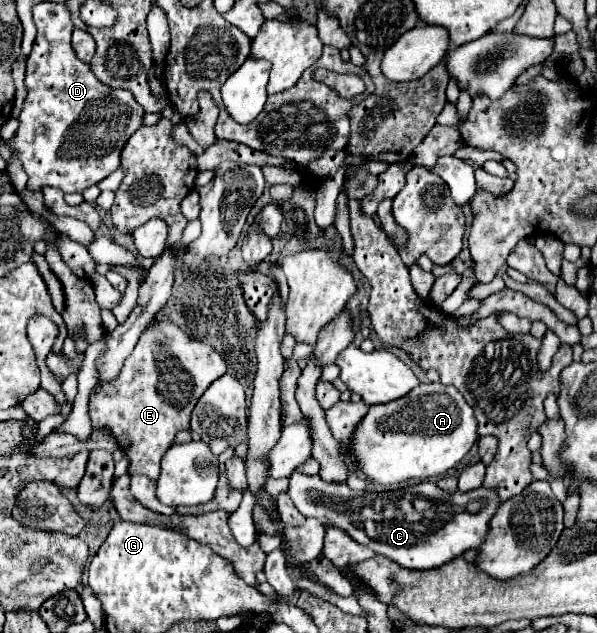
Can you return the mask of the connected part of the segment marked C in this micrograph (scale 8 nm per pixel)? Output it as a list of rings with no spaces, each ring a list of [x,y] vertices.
[[[300,471],[292,473],[288,495],[290,495],[290,491],[292,491],[292,501],[294,501],[296,509],[304,517],[316,517],[316,519],[320,519],[320,523],[330,521],[332,527],[346,531],[358,543],[362,543],[362,545],[370,547],[372,551],[396,561],[398,565],[402,565],[406,569],[440,567],[440,565],[464,555],[468,549],[480,547],[484,543],[484,537],[488,535],[488,521],[492,519],[492,513],[496,513],[496,509],[502,503],[498,493],[494,489],[488,489],[488,487],[478,487],[478,489],[472,489],[466,493],[462,493],[462,491],[448,493],[432,481],[422,481],[418,485],[400,487],[394,491],[358,493],[358,491],[350,491],[348,485],[324,483],[318,475],[308,477],[308,475],[302,475]]]

